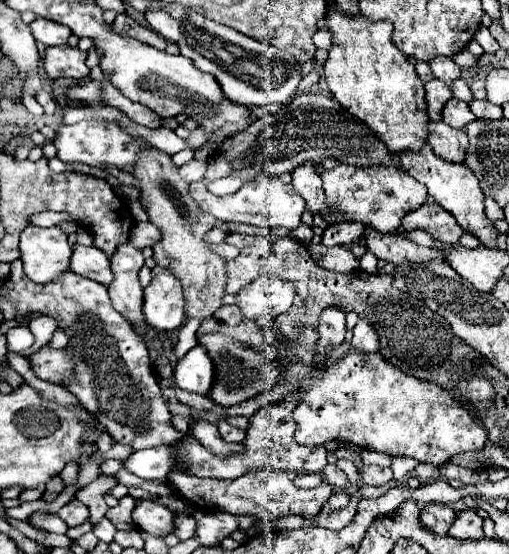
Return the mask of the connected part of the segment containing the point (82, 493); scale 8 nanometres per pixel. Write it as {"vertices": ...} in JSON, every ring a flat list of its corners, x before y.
{"vertices":[[99,476,93,484,85,486,83,490,79,490,79,492,75,494,75,498,79,498,85,506,89,506,89,510,91,510,89,522,91,522,93,528,97,526,97,522,99,522,99,520,105,516,105,512,107,512,107,506,103,504,103,494,105,494,107,490,111,490,115,484,117,484,115,478,111,478,111,476]]}

